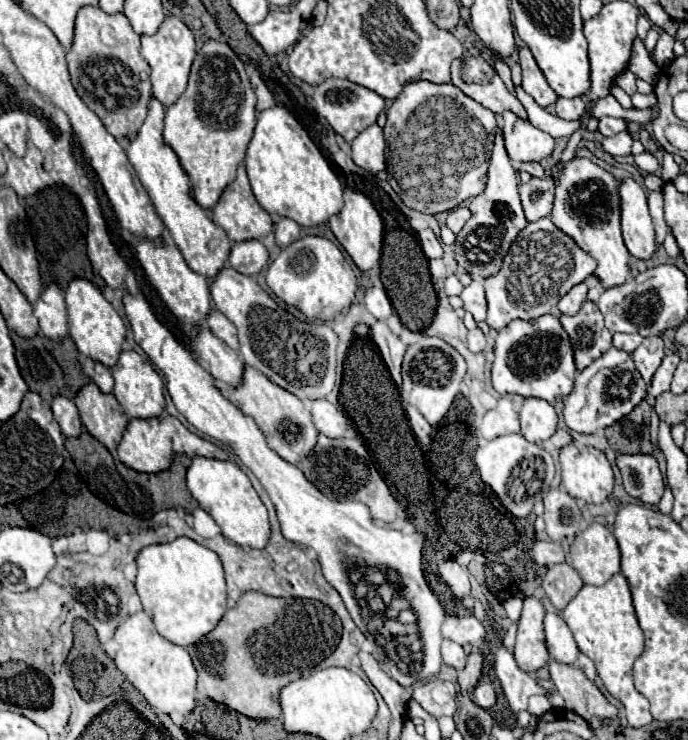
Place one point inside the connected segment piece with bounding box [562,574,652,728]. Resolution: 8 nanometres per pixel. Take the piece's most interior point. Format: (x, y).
(602, 618)

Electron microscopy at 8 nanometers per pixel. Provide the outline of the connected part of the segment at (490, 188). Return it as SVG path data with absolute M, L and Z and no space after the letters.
M500 130L496 132L496 140L494 140L486 190L480 196L472 198L468 208L470 208L472 216L464 224L464 228L456 234L454 258L456 258L458 266L464 272L468 272L474 280L484 280L484 278L490 278L500 272L502 260L508 254L510 244L516 240L520 230L526 228L526 224L528 224L524 218L520 196L518 196L518 172L514 170L508 154L506 154Z

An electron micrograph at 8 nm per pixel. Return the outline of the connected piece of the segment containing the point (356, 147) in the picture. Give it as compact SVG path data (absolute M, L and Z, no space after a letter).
M372 124L362 134L352 140L352 160L356 166L368 170L370 174L378 174L386 168L384 162L384 134L378 124Z

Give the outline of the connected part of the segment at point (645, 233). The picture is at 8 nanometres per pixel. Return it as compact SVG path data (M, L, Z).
M626 178L618 184L620 194L620 224L628 252L638 260L648 260L656 252L654 224L646 204L644 188Z

